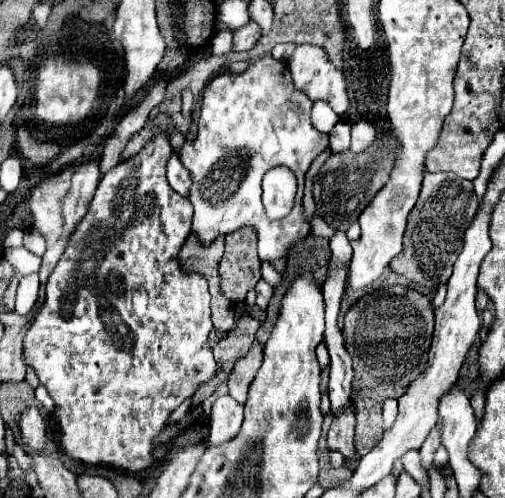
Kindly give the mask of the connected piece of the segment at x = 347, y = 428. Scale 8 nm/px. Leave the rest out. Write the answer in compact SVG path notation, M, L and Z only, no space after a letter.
M348 404L342 416L334 416L330 432L328 432L328 448L342 452L348 460L356 456L354 450L354 412Z

